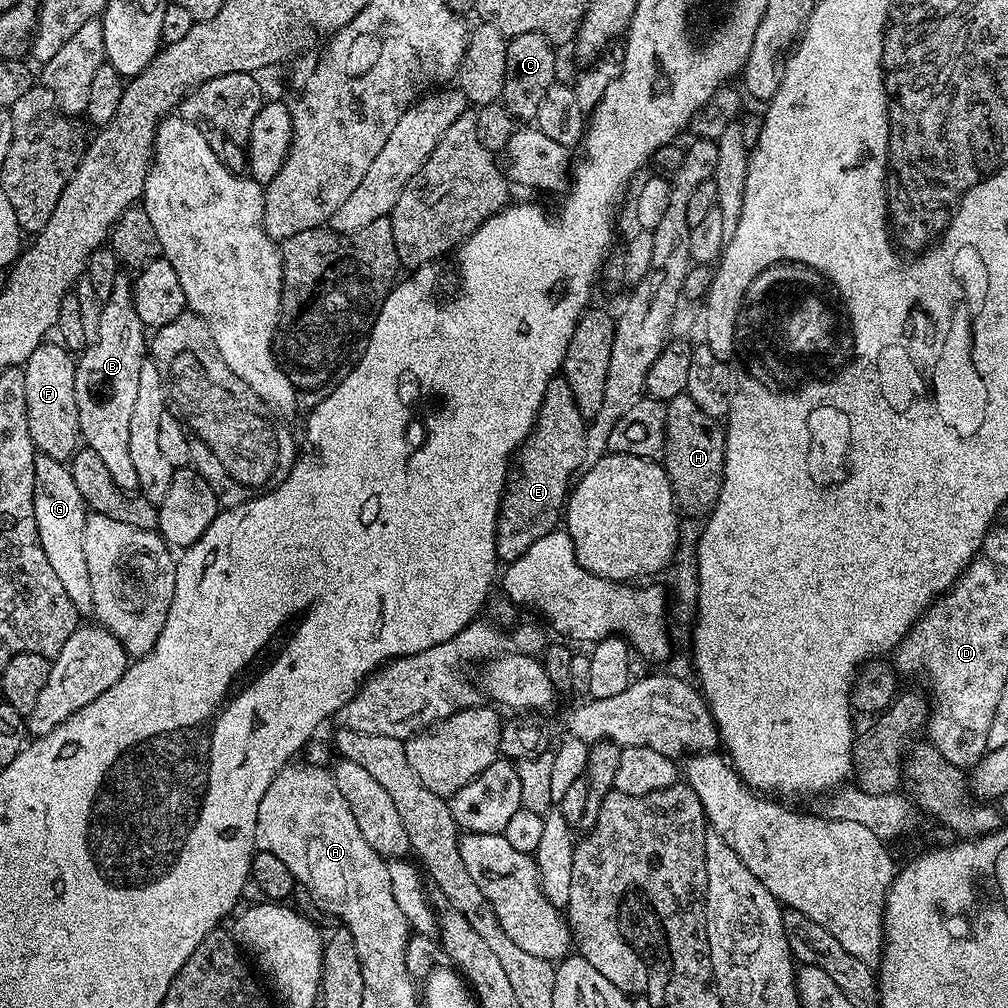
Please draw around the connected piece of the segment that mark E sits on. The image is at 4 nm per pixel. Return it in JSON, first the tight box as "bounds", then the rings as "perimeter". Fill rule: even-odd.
{"bounds":[496,374,586,561],"perimeter":[[[563,374],[553,376],[546,386],[536,425],[510,464],[500,520],[496,523],[496,554],[501,561],[522,558],[538,538],[557,531],[556,523],[561,523],[570,485],[584,464],[585,431],[586,418],[578,410],[566,378]]]}

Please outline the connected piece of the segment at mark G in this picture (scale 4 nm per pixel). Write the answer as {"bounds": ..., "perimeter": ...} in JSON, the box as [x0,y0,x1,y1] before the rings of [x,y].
{"bounds":[30,456,92,613],"perimeter":[[[36,456],[34,462],[34,494],[30,505],[32,521],[36,524],[46,562],[50,562],[54,574],[62,581],[70,602],[74,602],[77,613],[92,612],[90,574],[86,570],[86,553],[82,550],[82,530],[89,513],[82,494],[78,492],[67,463],[49,456]]]}

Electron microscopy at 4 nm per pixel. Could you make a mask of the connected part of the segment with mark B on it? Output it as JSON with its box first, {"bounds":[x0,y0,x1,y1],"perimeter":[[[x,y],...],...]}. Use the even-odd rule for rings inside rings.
{"bounds":[74,274,146,494],"perimeter":[[[124,274],[117,275],[113,279],[107,296],[101,303],[98,330],[76,360],[74,402],[78,408],[78,422],[83,443],[102,458],[103,465],[109,470],[110,477],[117,487],[132,494],[138,489],[138,476],[134,471],[134,461],[130,458],[130,413],[134,410],[134,401],[138,395],[138,370],[142,370],[142,362],[146,358],[146,336],[144,340],[146,327],[140,321],[138,310],[135,308],[133,285]]]}

